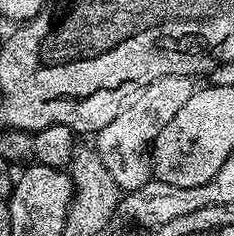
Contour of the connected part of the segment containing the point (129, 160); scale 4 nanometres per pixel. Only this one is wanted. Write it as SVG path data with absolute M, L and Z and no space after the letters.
M164 76L155 82L151 82L142 88L136 88L123 102L119 114L107 122L95 133L95 147L103 166L111 170L111 176L125 192L135 190L143 186L148 180L154 179L153 174L153 143L157 141L159 130L187 106L187 102L193 96L195 85L194 77Z

